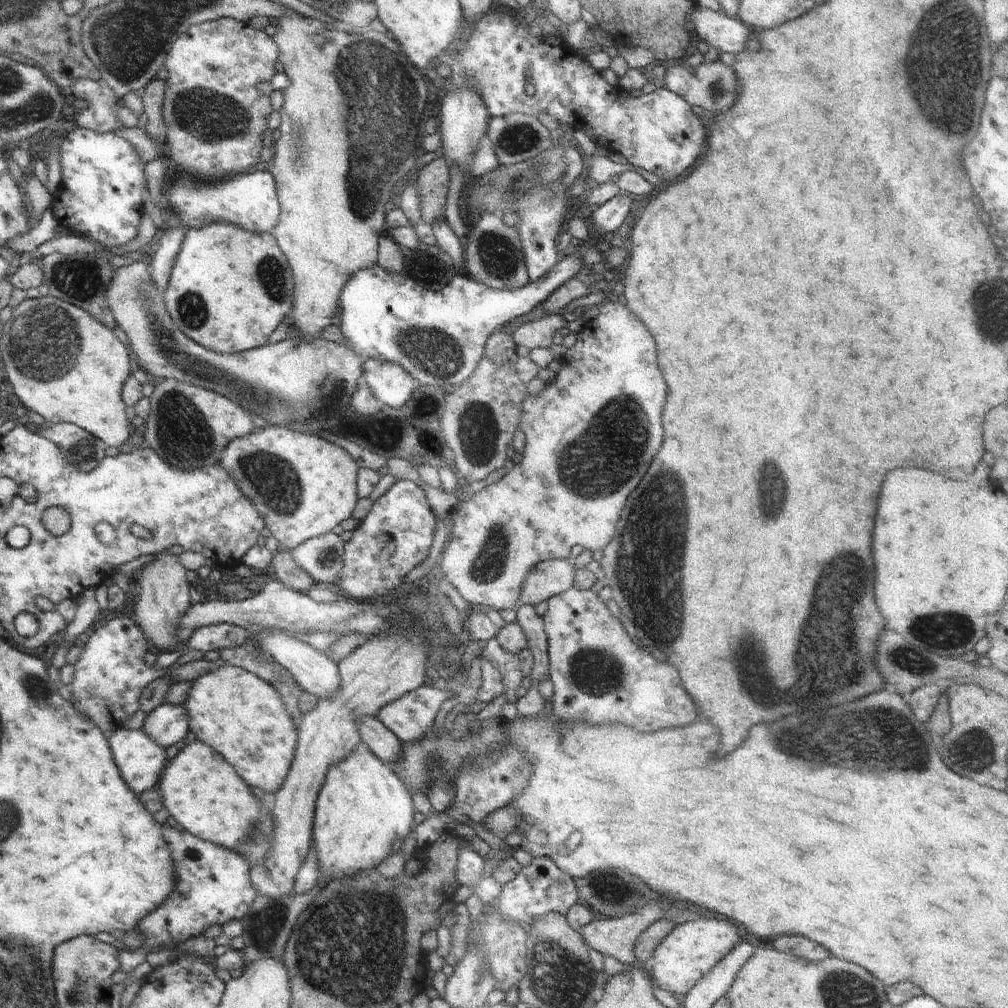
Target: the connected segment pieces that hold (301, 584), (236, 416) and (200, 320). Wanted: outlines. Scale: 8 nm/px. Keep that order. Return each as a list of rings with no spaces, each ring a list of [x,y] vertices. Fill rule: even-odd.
[[[279,549],[273,553],[271,560],[274,578],[290,590],[307,594],[315,580],[301,566],[296,564],[292,552]]]
[[[164,379],[163,382],[155,386],[149,400],[151,411],[142,428],[142,434],[146,438],[144,446],[156,450],[161,459],[166,461],[166,464],[173,465],[174,468],[178,469],[194,471],[195,469],[203,469],[208,464],[216,465],[220,463],[220,453],[226,448],[226,445],[232,439],[252,433],[254,424],[257,423],[257,421],[252,420],[246,409],[238,406],[229,398],[204,387],[172,379]]]
[[[213,222],[199,229],[187,229],[163,299],[171,319],[188,338],[217,353],[232,354],[268,344],[276,326],[290,316],[292,292],[292,271],[273,234],[253,233],[238,225]]]

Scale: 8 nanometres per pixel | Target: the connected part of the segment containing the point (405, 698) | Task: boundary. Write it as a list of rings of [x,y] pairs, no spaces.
[[[429,682],[385,704],[376,717],[402,743],[421,740],[432,730],[439,708],[452,701],[450,690],[429,687]]]

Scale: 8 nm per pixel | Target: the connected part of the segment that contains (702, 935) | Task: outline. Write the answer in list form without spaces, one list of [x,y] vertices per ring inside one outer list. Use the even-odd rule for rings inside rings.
[[[703,918],[676,924],[666,938],[663,938],[648,965],[655,987],[672,992],[678,998],[684,995],[700,980],[740,939],[739,932],[728,922],[718,918]]]

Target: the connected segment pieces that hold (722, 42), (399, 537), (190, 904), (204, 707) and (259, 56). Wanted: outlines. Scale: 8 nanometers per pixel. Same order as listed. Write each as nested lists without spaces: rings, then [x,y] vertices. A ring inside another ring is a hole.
[[[694,4],[689,12],[691,28],[709,47],[737,55],[750,40],[750,28],[740,19]]]
[[[397,480],[383,496],[374,502],[364,520],[352,531],[352,536],[345,543],[343,567],[338,586],[346,597],[358,602],[386,600],[388,593],[402,584],[402,579],[415,566],[422,564],[429,554],[436,530],[437,516],[429,507],[425,492],[414,481]]]
[[[164,826],[164,840],[170,848],[174,864],[174,886],[169,897],[137,928],[145,936],[142,946],[176,947],[212,926],[224,926],[230,920],[244,918],[257,897],[250,880],[251,864],[245,856],[230,847],[203,841],[190,832]]]
[[[224,662],[192,682],[183,706],[187,710],[189,730],[194,732],[197,740],[220,752],[248,786],[266,794],[275,794],[292,764],[297,745],[297,724],[286,710],[281,694],[269,682],[253,672]]]
[[[229,18],[191,26],[168,48],[163,66],[168,71],[163,115],[167,124],[165,155],[168,162],[191,179],[225,179],[226,175],[244,174],[260,163],[262,139],[267,129],[266,117],[272,112],[269,96],[258,94],[258,84],[272,79],[279,57],[273,37],[248,23]]]

